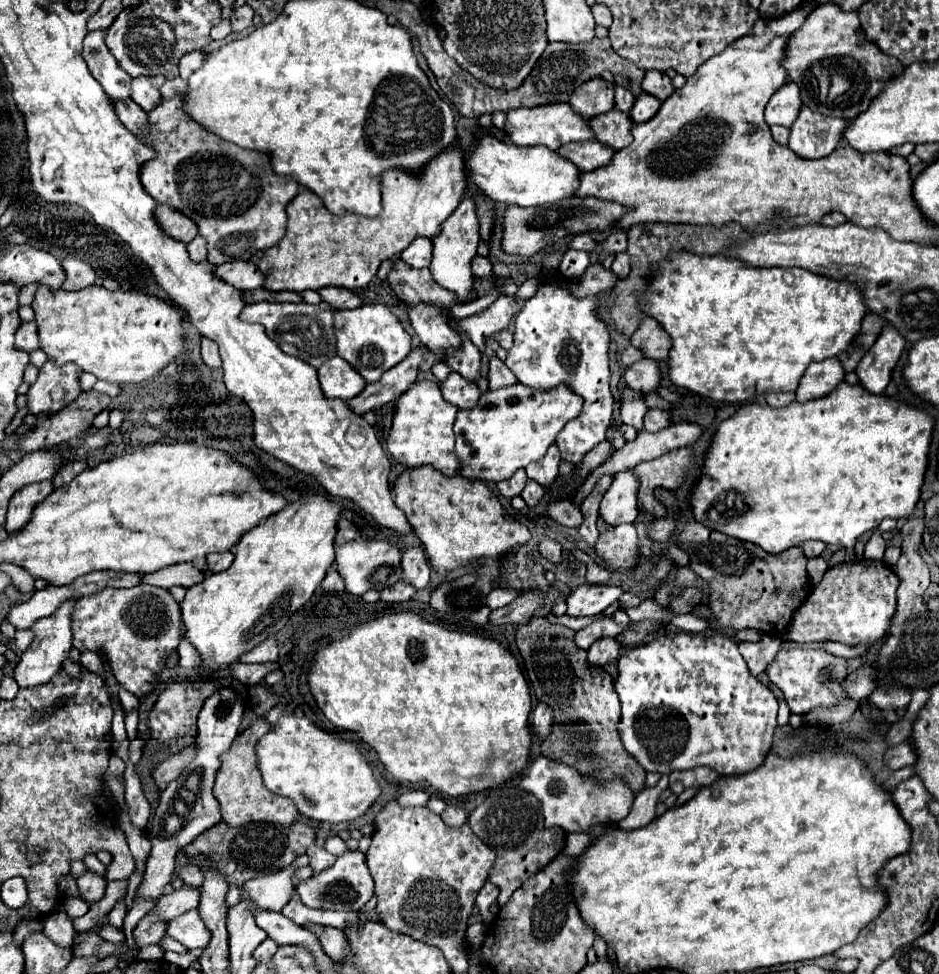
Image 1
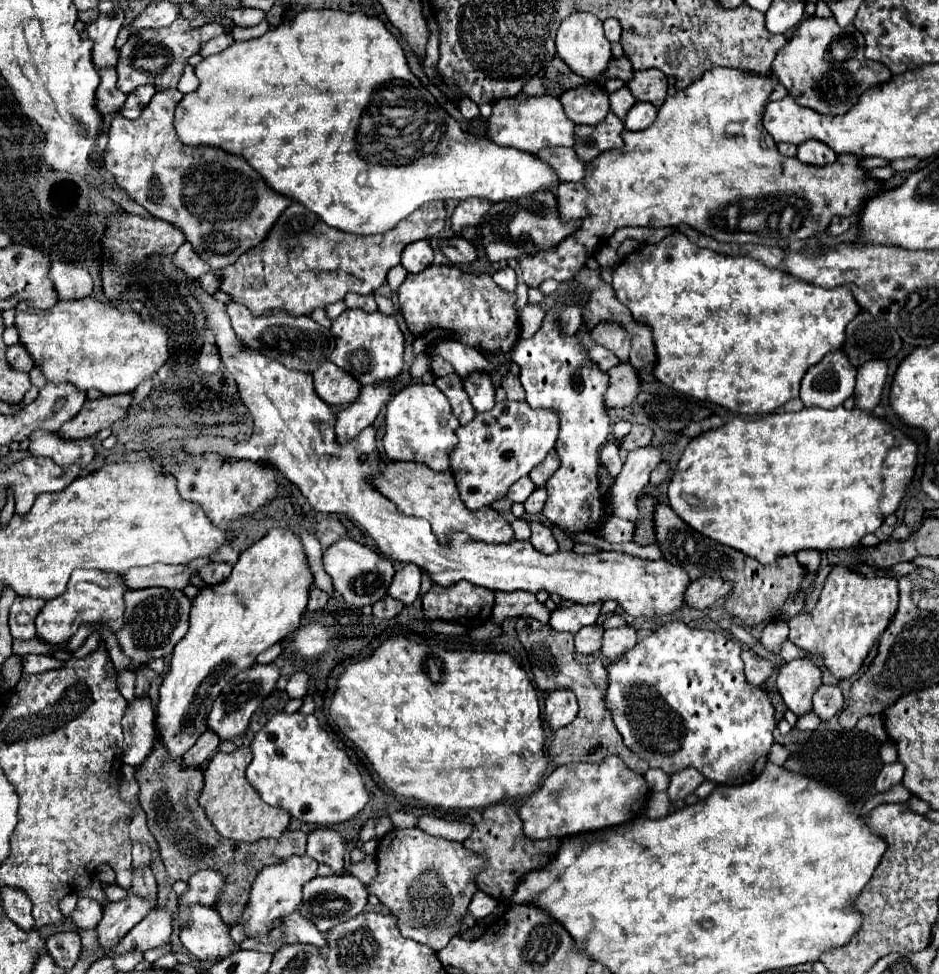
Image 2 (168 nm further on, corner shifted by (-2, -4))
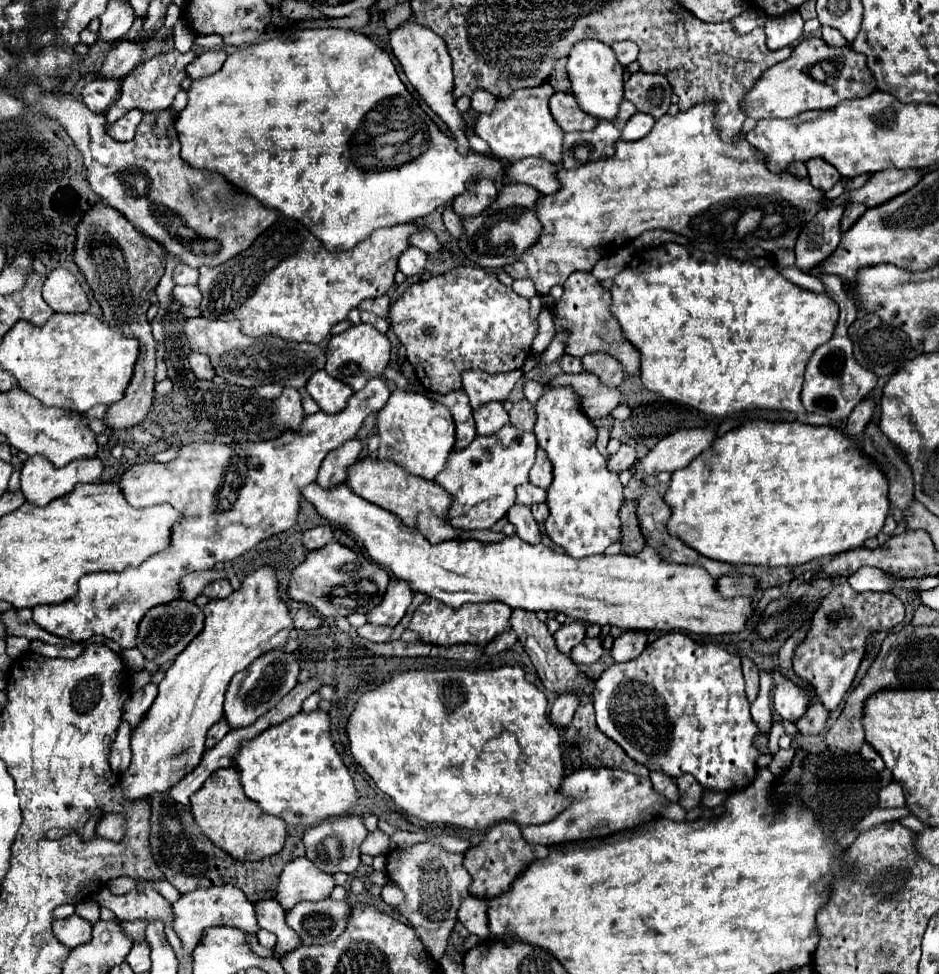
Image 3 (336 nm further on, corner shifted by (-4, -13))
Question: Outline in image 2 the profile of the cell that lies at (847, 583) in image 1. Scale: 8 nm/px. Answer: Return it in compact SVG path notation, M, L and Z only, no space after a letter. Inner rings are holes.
M838 565L826 577L820 601L812 613L800 613L788 621L788 641L800 649L824 659L826 669L836 679L852 677L868 651L884 633L898 609L898 581L894 577L860 577L844 565Z

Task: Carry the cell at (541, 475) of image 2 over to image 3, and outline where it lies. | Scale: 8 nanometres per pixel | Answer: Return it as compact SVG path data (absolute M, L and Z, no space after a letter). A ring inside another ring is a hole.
M538 450L536 452L536 462L530 470L530 482L534 486L540 486L540 488L548 488L554 480L554 466L550 464L548 456L544 454L544 450Z

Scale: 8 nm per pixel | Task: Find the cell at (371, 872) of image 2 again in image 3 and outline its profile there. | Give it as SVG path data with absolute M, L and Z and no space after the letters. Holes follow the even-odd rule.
M387 884L382 888L381 897L392 907L400 906L404 902L404 893L395 884Z

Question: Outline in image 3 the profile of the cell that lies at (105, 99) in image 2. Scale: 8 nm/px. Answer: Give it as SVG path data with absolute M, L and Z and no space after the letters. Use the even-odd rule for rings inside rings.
M94 78L84 84L80 96L94 114L102 114L114 102L118 92L120 92L118 78Z

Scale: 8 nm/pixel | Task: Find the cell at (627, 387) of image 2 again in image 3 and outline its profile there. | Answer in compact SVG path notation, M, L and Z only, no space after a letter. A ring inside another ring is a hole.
M558 374L556 382L570 384L580 390L580 402L584 402L584 414L592 420L608 418L610 412L622 404L622 394L618 388L610 388L600 382L594 374Z

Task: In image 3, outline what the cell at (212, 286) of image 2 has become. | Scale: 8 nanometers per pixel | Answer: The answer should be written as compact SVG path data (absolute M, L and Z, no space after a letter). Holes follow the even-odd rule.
M174 286L172 292L182 306L200 306L202 302L202 292L198 286Z

